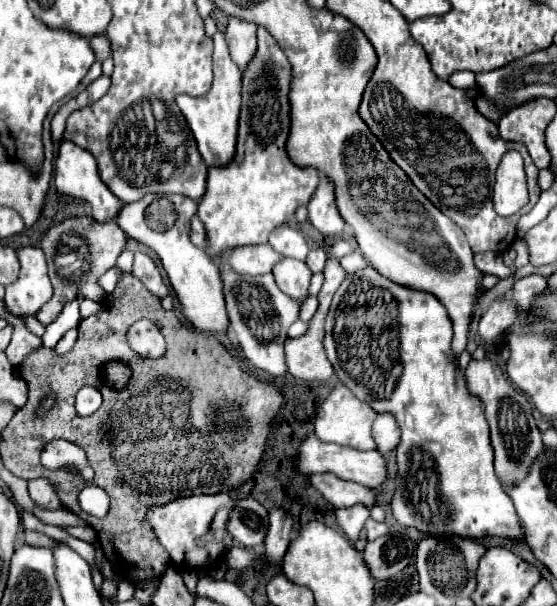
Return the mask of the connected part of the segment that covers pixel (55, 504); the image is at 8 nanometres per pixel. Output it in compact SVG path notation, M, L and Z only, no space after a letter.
M37 478L29 480L27 489L30 497L37 506L43 506L47 510L61 508L57 492L53 484L46 478Z

